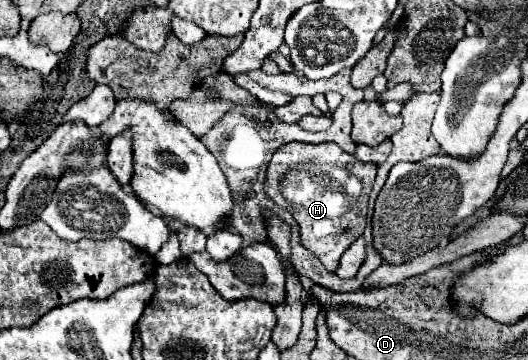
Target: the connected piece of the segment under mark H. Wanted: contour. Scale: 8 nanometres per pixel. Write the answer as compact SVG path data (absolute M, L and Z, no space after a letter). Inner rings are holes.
M291 142L273 154L267 170L265 192L297 220L301 244L321 258L329 272L339 266L341 254L363 234L367 200L377 176L377 164L361 162L337 144Z

